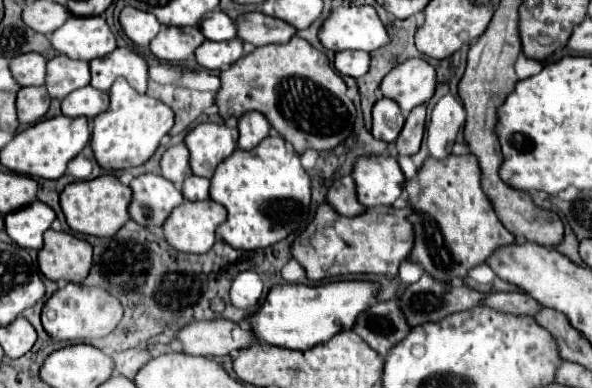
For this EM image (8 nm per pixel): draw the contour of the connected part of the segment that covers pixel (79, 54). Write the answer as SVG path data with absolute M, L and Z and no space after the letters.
M69 17L55 33L49 35L53 49L81 61L109 55L117 43L103 17Z

